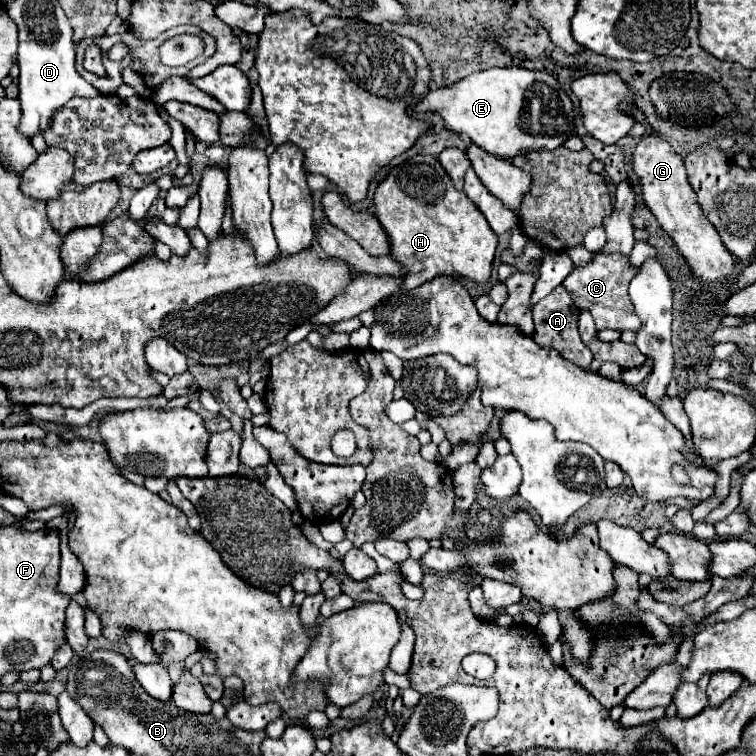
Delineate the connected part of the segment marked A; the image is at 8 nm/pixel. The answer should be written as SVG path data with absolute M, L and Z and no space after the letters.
M560 284L554 292L550 292L546 298L542 298L542 302L532 306L532 316L534 316L534 342L544 346L544 348L554 348L562 354L562 358L578 364L580 368L588 370L590 362L592 362L592 354L590 350L586 350L586 346L580 340L578 334L578 308L574 306L574 300L570 298L570 294L566 294L566 288Z

